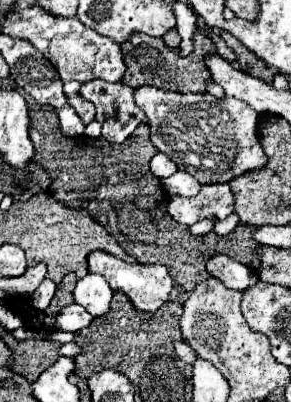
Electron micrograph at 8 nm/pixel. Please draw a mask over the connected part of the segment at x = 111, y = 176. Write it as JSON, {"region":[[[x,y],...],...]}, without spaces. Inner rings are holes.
{"region":[[[26,96],[26,102],[30,116],[28,132],[36,150],[32,160],[48,170],[52,178],[52,196],[70,208],[86,210],[108,230],[108,234],[116,238],[126,254],[142,264],[164,264],[174,282],[188,292],[208,278],[206,260],[216,254],[226,254],[256,272],[258,258],[254,250],[258,242],[252,238],[252,226],[238,226],[226,236],[212,232],[194,236],[186,230],[186,226],[176,224],[168,216],[168,194],[160,190],[160,180],[148,166],[150,158],[158,150],[150,142],[146,122],[142,122],[124,144],[110,144],[104,138],[88,136],[68,138],[60,132],[58,114],[52,108],[36,104],[30,96]],[[154,186],[158,186],[158,190]]]}

